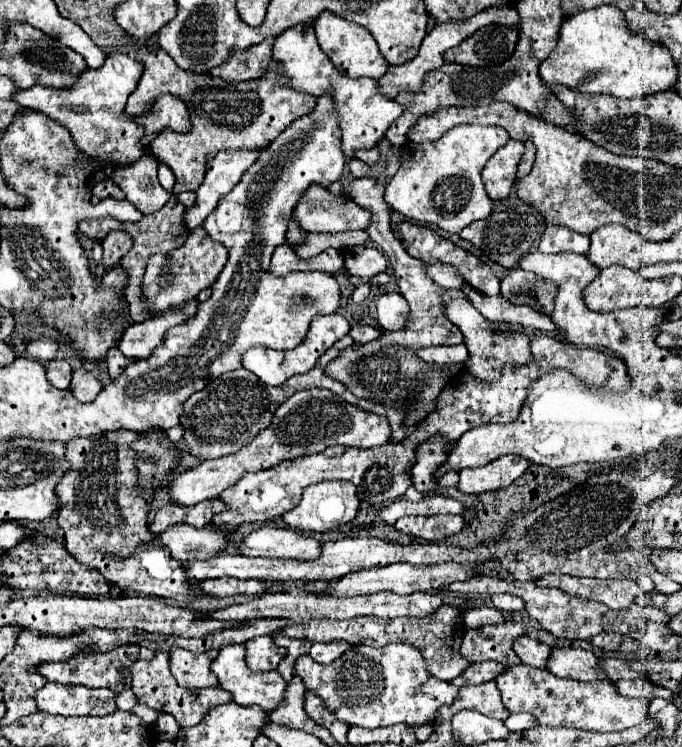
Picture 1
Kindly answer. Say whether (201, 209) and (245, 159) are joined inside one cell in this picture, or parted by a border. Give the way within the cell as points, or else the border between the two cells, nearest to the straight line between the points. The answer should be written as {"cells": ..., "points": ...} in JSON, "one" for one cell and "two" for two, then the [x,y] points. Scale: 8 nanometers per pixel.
{"cells":"one","points":[[205,208],[212,192]]}

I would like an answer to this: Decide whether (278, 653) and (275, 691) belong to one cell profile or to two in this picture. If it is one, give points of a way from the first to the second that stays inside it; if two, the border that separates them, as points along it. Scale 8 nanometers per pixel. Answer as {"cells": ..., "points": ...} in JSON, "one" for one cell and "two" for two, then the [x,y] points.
{"cells":"two","points":[[243,645],[244,649],[246,650],[245,662],[247,663],[247,666],[251,668],[251,670],[264,672],[273,671],[277,669]]}

